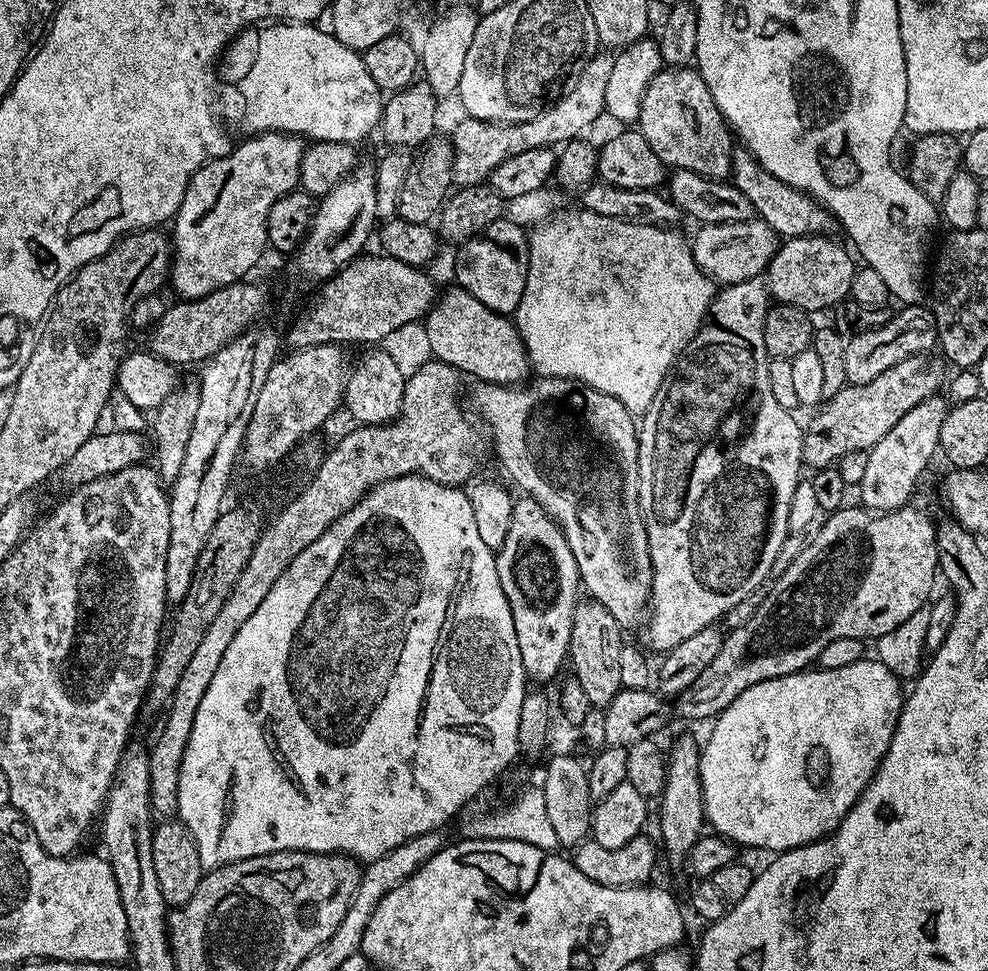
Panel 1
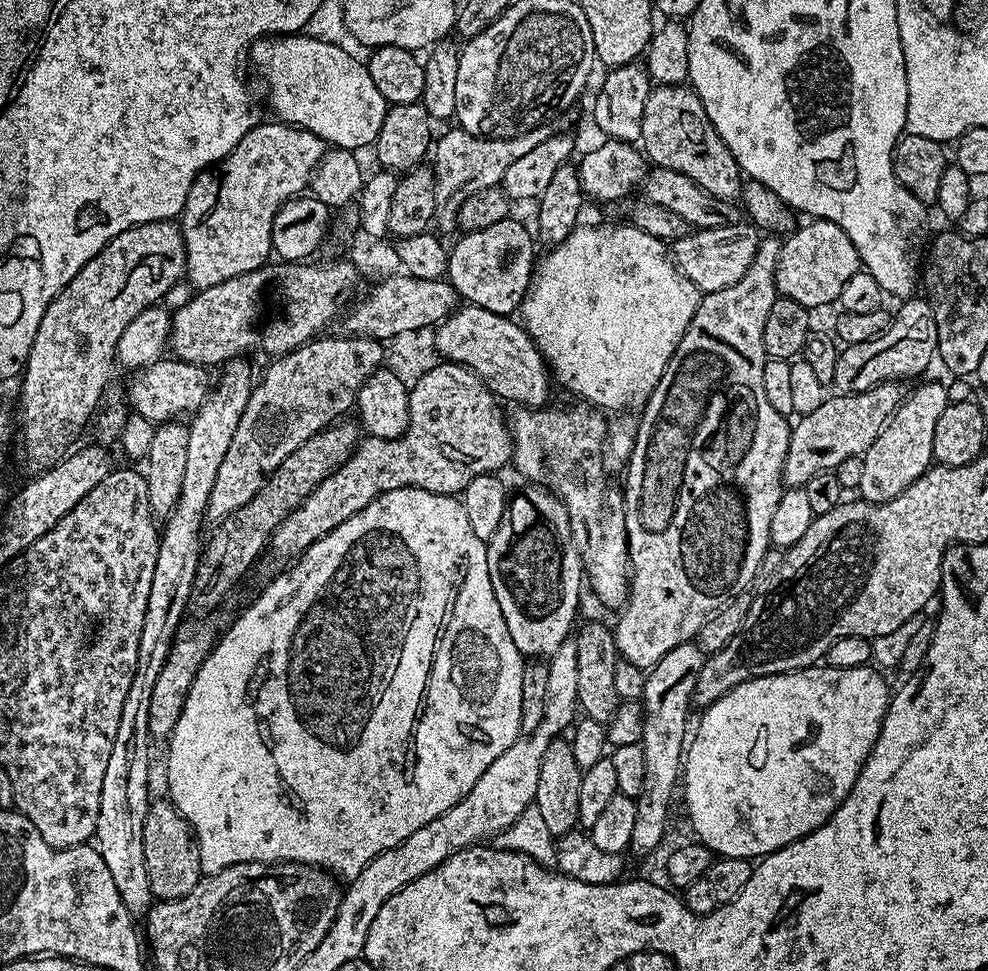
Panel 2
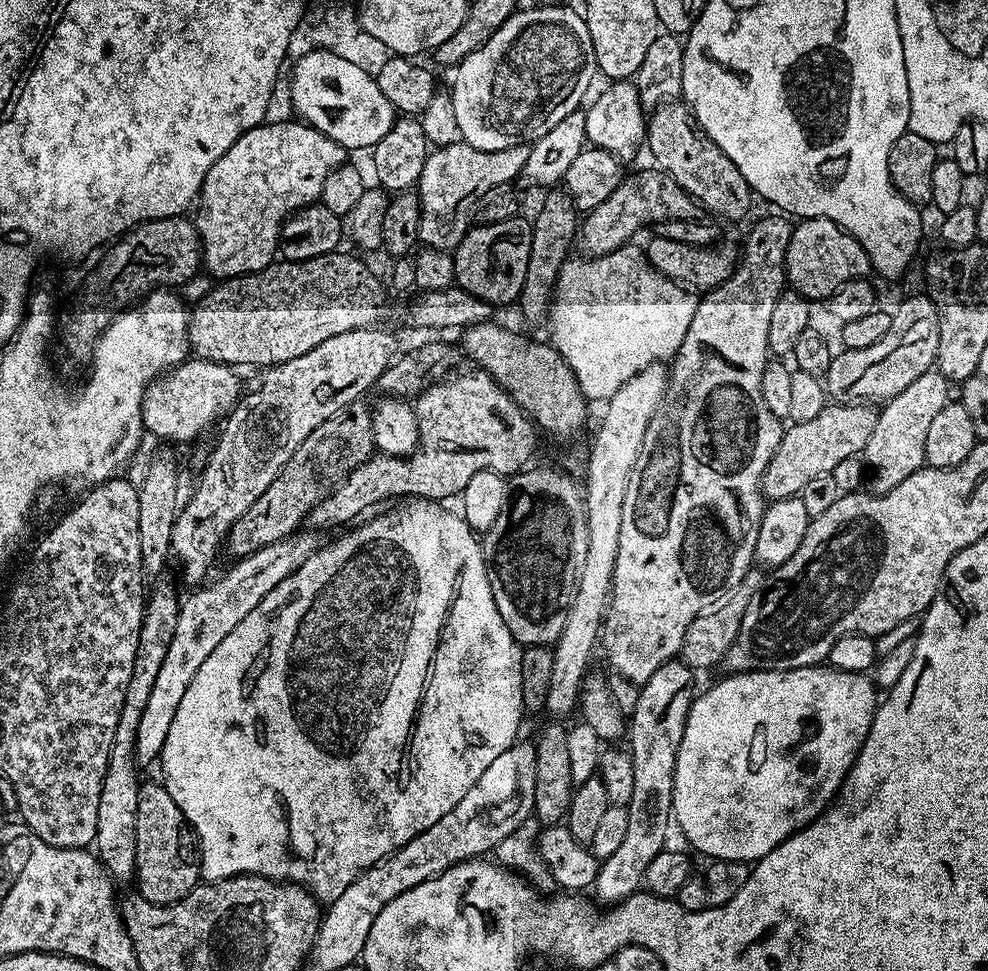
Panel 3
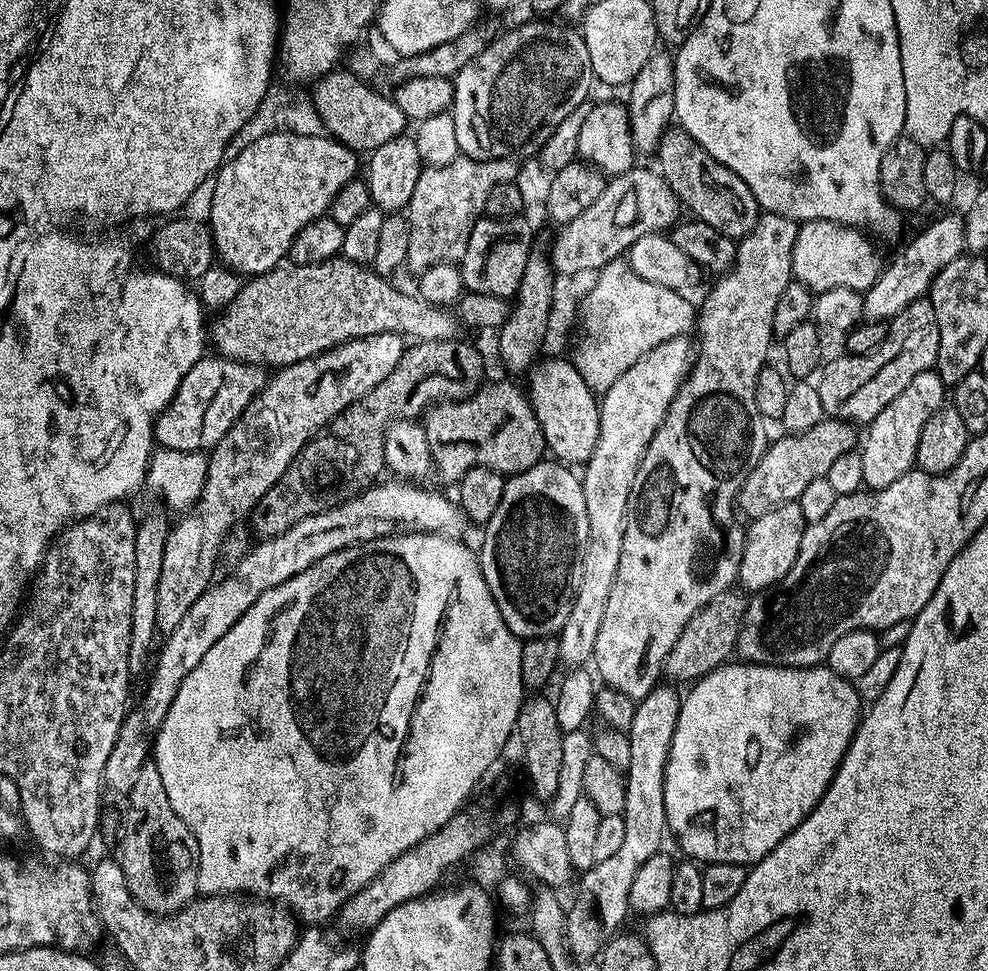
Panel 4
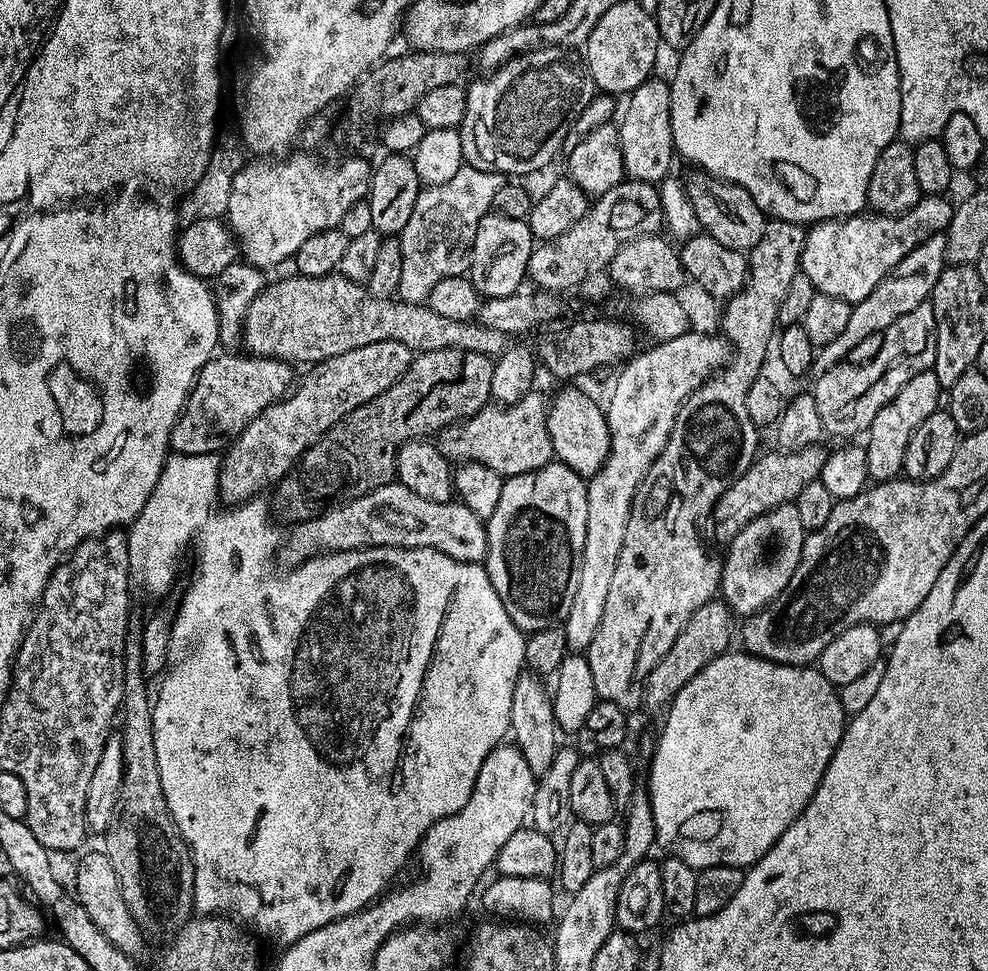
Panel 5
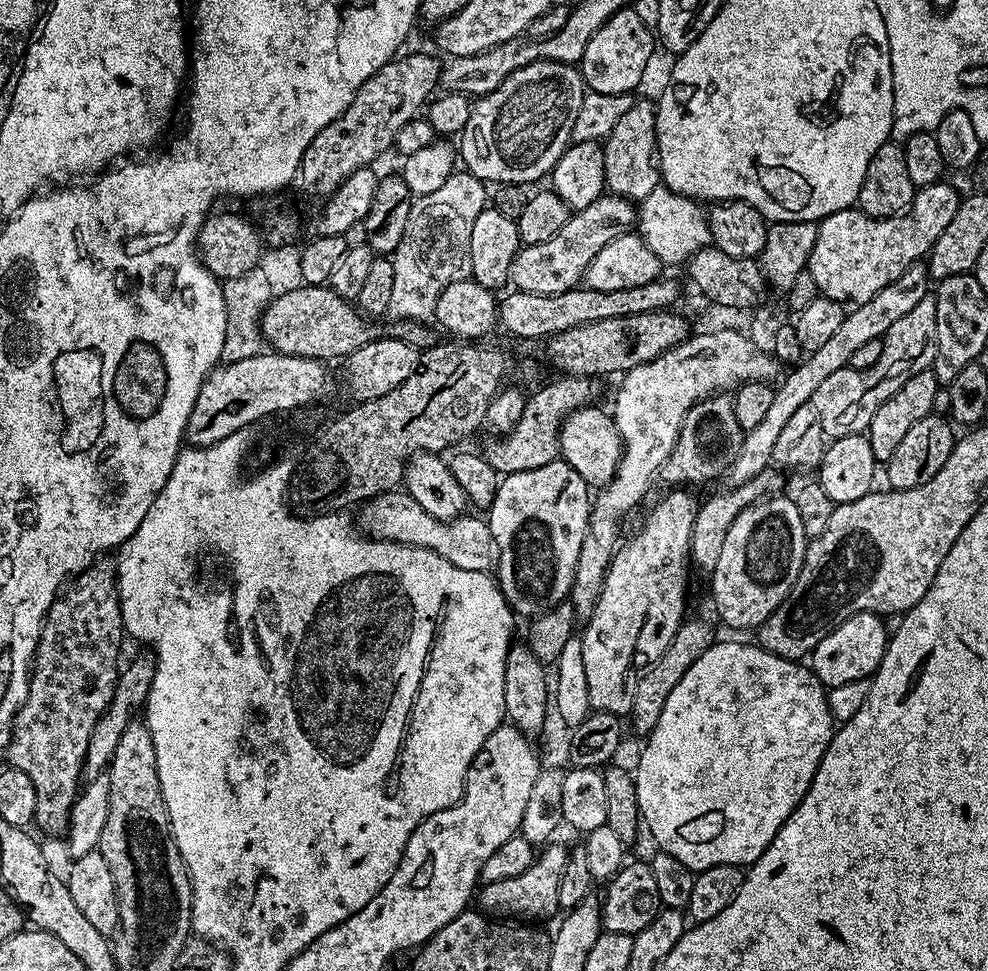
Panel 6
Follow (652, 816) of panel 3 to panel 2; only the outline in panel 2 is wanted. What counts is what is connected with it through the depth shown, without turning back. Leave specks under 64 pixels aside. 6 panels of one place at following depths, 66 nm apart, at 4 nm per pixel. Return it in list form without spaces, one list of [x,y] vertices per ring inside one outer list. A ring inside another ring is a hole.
[[[689,642],[674,646],[674,650],[667,652],[661,660],[647,669],[647,680],[645,692],[642,699],[644,706],[644,762],[646,775],[642,790],[634,797],[636,809],[638,810],[637,820],[634,822],[634,834],[630,845],[631,851],[637,852],[640,856],[648,856],[664,840],[664,831],[668,828],[668,807],[672,804],[672,795],[677,795],[678,781],[682,776],[682,757],[686,752],[686,736],[684,740],[684,723],[688,720],[688,708],[693,707],[692,695],[698,682],[698,674],[702,674],[702,666],[706,654],[700,649],[699,643]]]

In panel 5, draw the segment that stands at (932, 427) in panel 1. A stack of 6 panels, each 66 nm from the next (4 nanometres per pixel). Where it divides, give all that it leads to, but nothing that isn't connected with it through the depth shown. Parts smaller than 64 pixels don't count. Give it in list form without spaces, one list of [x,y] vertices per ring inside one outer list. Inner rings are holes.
[[[929,370],[914,374],[914,378],[910,378],[904,383],[902,390],[898,390],[898,394],[893,400],[880,405],[878,414],[866,433],[868,444],[863,445],[868,474],[873,481],[883,482],[901,475],[906,446],[910,446],[910,438],[914,434],[914,430],[922,422],[926,422],[926,418],[930,418],[930,414],[934,414],[941,404],[940,383],[935,372]]]

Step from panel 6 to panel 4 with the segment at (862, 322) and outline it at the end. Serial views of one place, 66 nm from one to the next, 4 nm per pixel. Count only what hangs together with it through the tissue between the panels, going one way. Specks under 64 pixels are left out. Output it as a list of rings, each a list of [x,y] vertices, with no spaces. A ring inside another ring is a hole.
[[[963,215],[957,216],[940,216],[933,224],[928,224],[896,257],[892,260],[892,265],[885,267],[881,271],[880,277],[873,282],[864,296],[863,315],[872,322],[888,322],[892,317],[897,316],[906,306],[910,306],[916,300],[929,295],[934,278],[940,273],[940,268],[946,266],[954,257],[961,255],[962,237],[964,235],[964,218]]]

